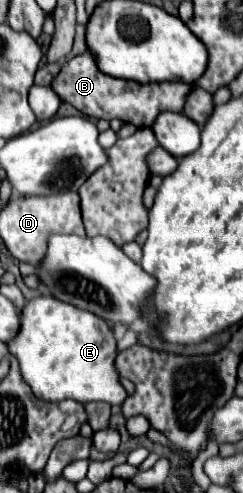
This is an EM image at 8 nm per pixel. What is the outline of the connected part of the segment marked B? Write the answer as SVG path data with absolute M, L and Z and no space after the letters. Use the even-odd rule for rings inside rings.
M90 52L74 56L70 62L64 62L50 88L60 96L60 100L72 104L84 116L112 120L118 118L122 122L134 124L138 128L152 126L160 112L182 112L186 94L192 90L192 84L180 82L160 82L160 84L140 84L136 80L122 80L108 76L98 70Z

